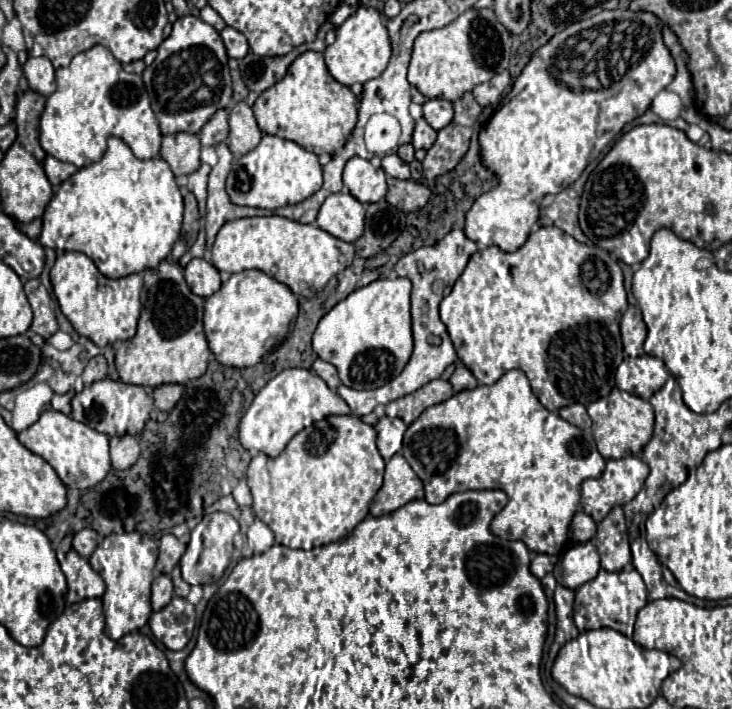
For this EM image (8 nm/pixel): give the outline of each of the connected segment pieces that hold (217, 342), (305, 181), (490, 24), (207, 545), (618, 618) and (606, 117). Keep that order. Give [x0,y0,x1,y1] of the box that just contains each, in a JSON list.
[[204,270,298,366],[226,134,322,210],[408,10,510,100],[180,512,240,586],[574,566,648,636],[466,10,676,252]]

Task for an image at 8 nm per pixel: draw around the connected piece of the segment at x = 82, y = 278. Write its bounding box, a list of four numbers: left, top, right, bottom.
[50,252,142,346]

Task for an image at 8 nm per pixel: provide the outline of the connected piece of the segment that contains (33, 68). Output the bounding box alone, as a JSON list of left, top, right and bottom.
[22,56,56,96]

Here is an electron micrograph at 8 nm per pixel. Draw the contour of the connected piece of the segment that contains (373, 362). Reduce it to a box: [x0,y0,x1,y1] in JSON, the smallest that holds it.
[312,278,412,390]

